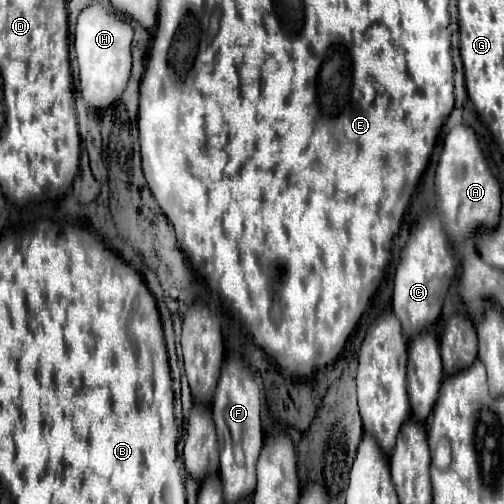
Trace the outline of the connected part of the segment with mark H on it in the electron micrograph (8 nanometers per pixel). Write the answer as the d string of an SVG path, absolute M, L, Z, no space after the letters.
M100 4L88 6L80 12L74 34L74 50L80 68L80 96L90 108L102 112L122 96L132 68L132 36L132 26L122 16L104 10Z

